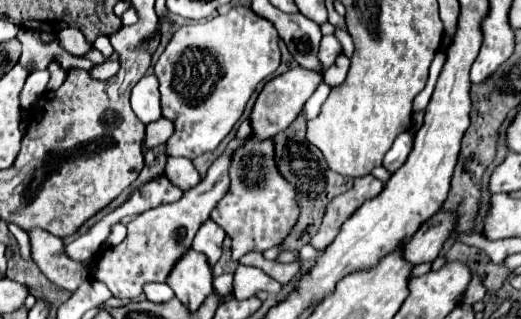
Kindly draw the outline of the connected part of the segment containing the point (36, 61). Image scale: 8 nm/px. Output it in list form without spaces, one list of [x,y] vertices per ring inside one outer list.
[[[19,29],[17,39],[23,45],[23,53],[19,57],[19,63],[23,65],[23,69],[27,69],[29,73],[33,71],[41,71],[47,69],[47,65],[51,63],[51,59],[59,61],[65,69],[71,67],[90,70],[94,64],[80,57],[73,57],[67,51],[63,51],[57,43],[57,39],[53,43],[43,43],[39,37],[39,31],[31,31],[31,29]]]

